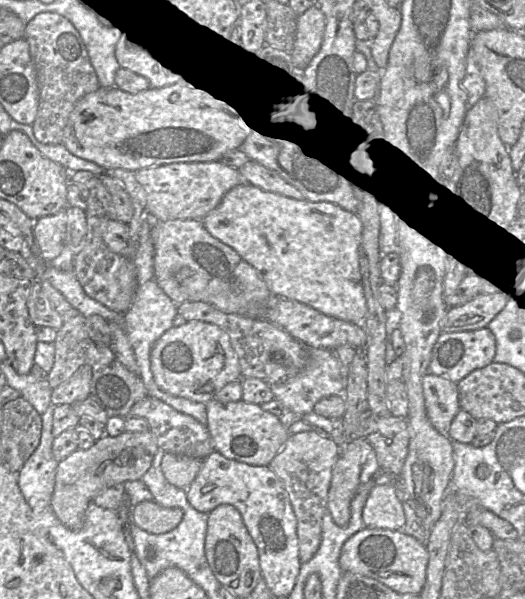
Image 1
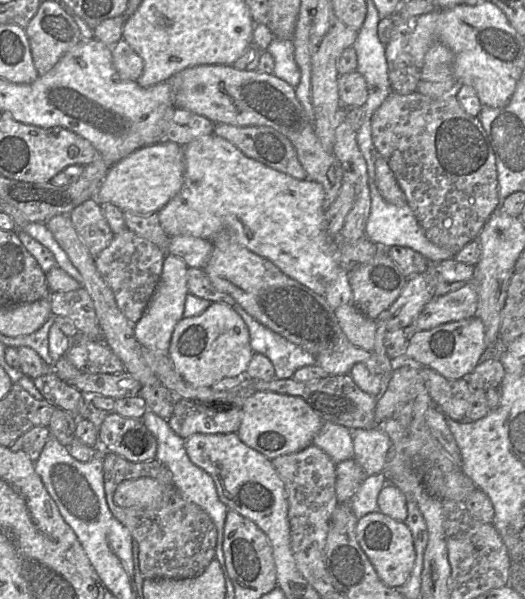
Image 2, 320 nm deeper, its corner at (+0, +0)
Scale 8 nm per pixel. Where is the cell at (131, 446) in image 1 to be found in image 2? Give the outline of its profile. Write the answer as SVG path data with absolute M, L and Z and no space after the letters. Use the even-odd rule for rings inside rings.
M212 302L200 315L183 317L174 328L168 351L177 371L195 387L211 387L226 377L244 377L253 354L247 325L224 302Z

